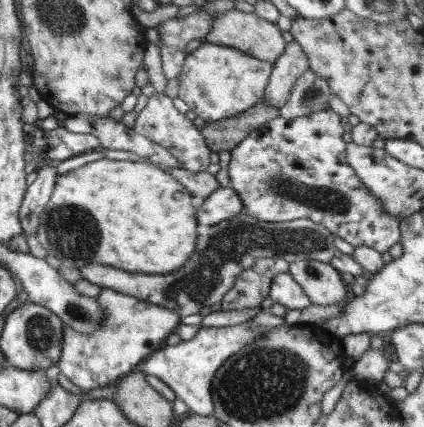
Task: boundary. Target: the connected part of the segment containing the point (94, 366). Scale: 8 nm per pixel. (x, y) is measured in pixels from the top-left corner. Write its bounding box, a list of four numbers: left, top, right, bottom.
[56,288,181,393]

